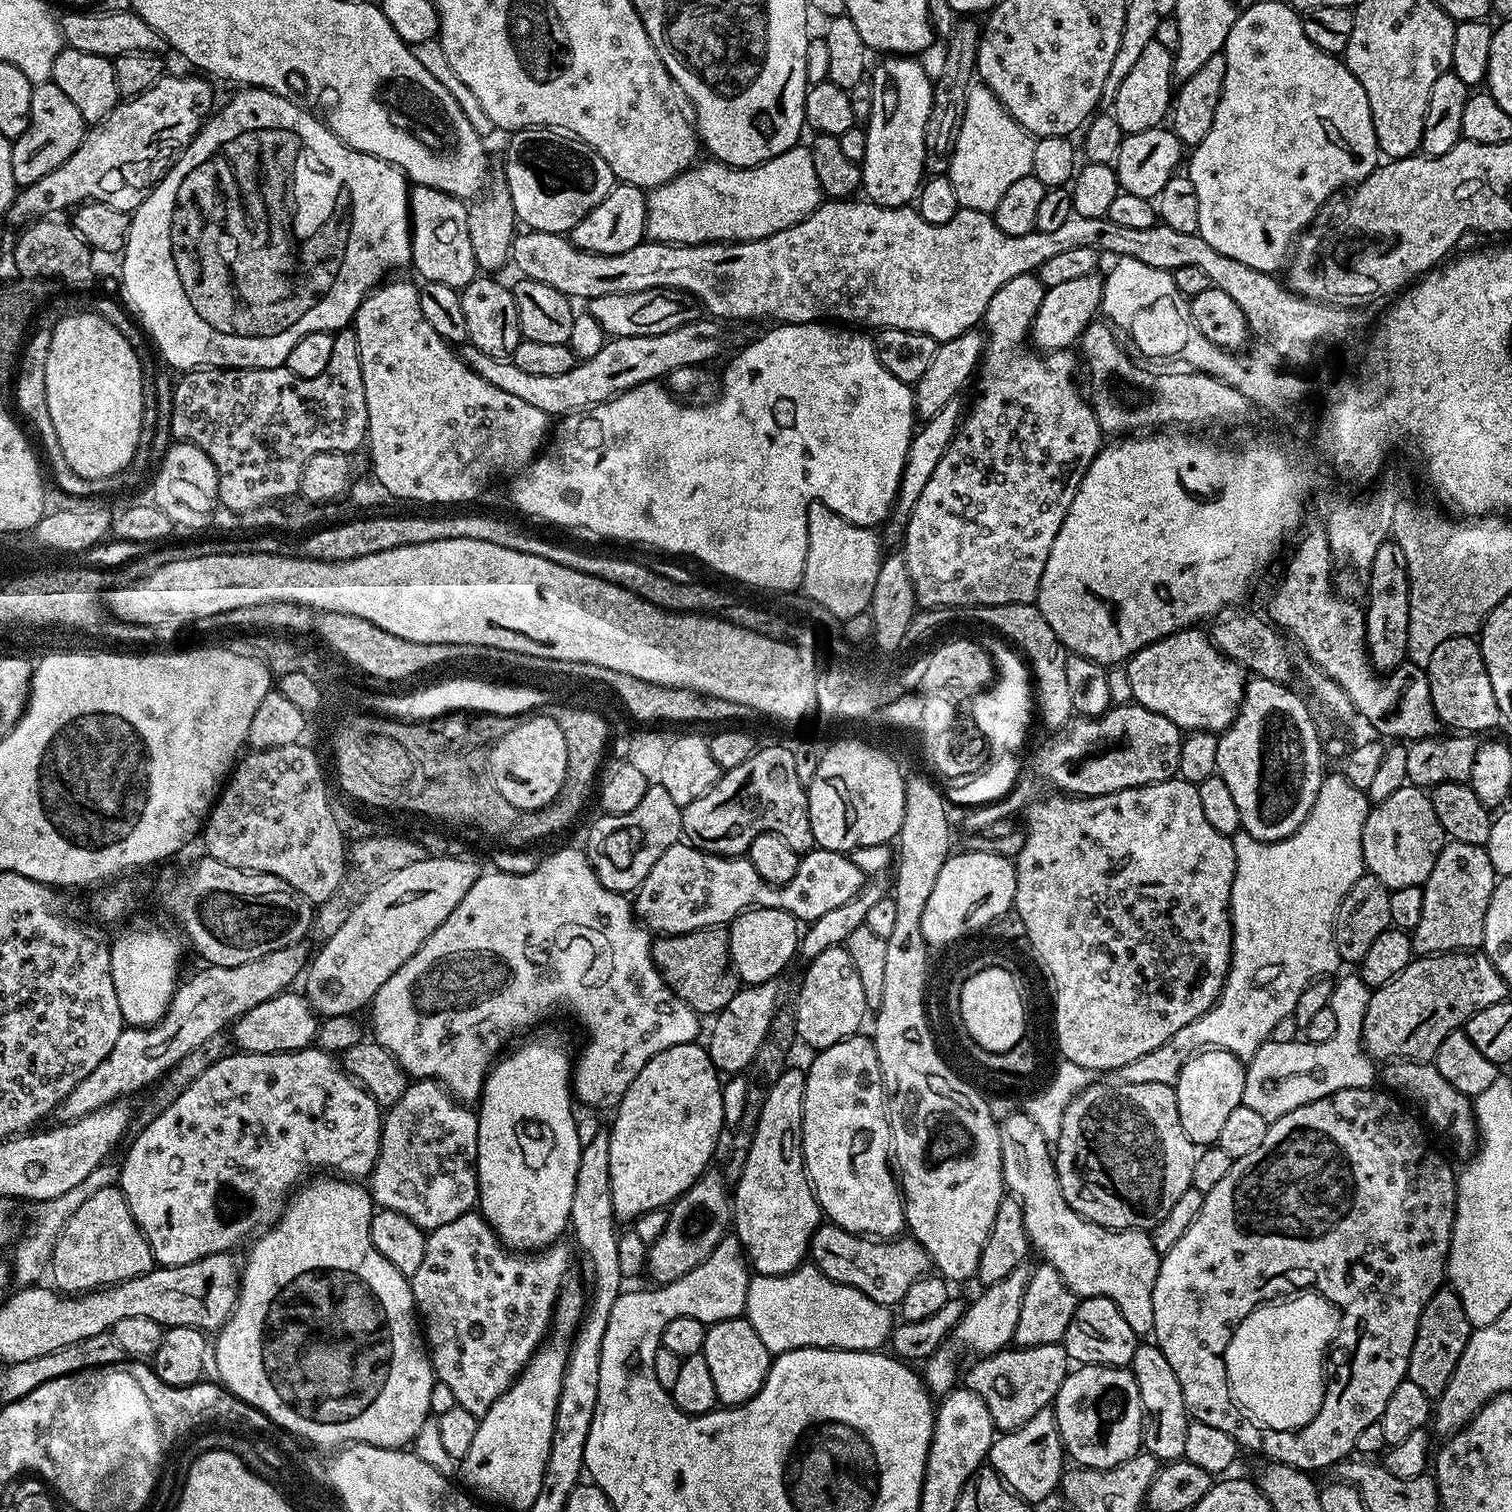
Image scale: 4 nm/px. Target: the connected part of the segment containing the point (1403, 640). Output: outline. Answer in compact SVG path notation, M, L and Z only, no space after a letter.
M1385 542L1382 546L1378 546L1378 554L1374 554L1372 568L1368 571L1366 587L1368 587L1368 604L1366 603L1364 614L1364 621L1366 622L1366 638L1364 640L1368 644L1368 659L1372 661L1372 667L1377 673L1387 674L1408 660L1410 582L1408 581L1406 554L1402 552L1402 546L1398 546L1395 542Z

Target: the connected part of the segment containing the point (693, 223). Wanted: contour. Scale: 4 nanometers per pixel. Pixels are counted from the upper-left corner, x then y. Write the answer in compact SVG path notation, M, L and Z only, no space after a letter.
M797 146L786 150L782 154L778 154L778 158L770 158L766 162L762 162L753 168L731 168L729 164L719 162L711 162L712 164L703 164L697 162L688 168L682 174L678 174L670 182L666 182L662 186L651 189L647 193L648 197L648 230L647 235L653 241L661 244L714 244L717 242L743 242L745 240L761 240L770 234L778 234L782 230L786 230L790 226L794 226L798 221L805 220L815 208L820 207L822 203L822 193L820 183L818 182L818 174L814 174L814 158L812 157L812 149L808 146Z

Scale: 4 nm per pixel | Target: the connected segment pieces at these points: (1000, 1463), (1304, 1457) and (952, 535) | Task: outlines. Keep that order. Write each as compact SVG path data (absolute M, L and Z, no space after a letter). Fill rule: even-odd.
M1047 1407L1038 1410L1030 1422L1018 1426L1013 1432L997 1435L988 1451L987 1463L1015 1496L1020 1496L1026 1503L1035 1506L1059 1489L1060 1477L1066 1471L1064 1460L1066 1461L1066 1453L1056 1425L1056 1413Z
M1373 1086L1371 1088L1347 1088L1346 1090L1338 1090L1334 1094L1330 1094L1326 1098L1318 1098L1314 1102L1310 1102L1306 1106L1298 1106L1298 1110L1290 1110L1290 1114L1286 1114L1282 1118L1271 1121L1266 1130L1266 1138L1262 1138L1260 1145L1254 1150L1250 1150L1250 1154L1246 1154L1242 1158L1232 1161L1230 1166L1230 1174L1226 1174L1226 1178L1222 1178L1222 1182L1218 1182L1218 1186L1214 1186L1214 1190L1204 1193L1204 1201L1202 1202L1202 1210L1198 1214L1198 1218L1194 1218L1194 1222L1190 1226L1190 1230L1186 1230L1186 1234L1182 1234L1182 1238L1178 1238L1178 1242L1174 1242L1174 1246L1170 1246L1168 1252L1163 1253L1160 1258L1160 1265L1158 1266L1158 1278L1154 1282L1154 1294L1152 1295L1152 1305L1154 1306L1154 1326L1152 1332L1154 1333L1154 1343L1162 1350L1162 1354L1166 1354L1166 1362L1170 1362L1174 1374L1178 1377L1178 1386L1182 1386L1182 1398L1188 1407L1188 1415L1192 1420L1198 1422L1206 1422L1206 1426L1215 1426L1217 1430L1223 1430L1226 1434L1230 1434L1230 1438L1236 1440L1237 1445L1241 1449L1249 1448L1252 1452L1257 1452L1260 1456L1265 1456L1263 1459L1268 1462L1275 1462L1277 1464L1285 1464L1286 1466L1294 1466L1301 1468L1304 1472L1309 1474L1315 1473L1315 1468L1331 1469L1333 1465L1339 1463L1341 1460L1347 1460L1353 1455L1356 1443L1358 1442L1358 1434L1362 1434L1362 1430L1366 1430L1366 1426L1377 1423L1382 1414L1382 1410L1386 1410L1386 1402L1390 1399L1390 1394L1394 1394L1394 1389L1398 1387L1398 1382L1402 1382L1408 1375L1408 1363L1410 1362L1410 1354L1414 1346L1414 1338L1418 1330L1418 1322L1422 1310L1426 1306L1426 1302L1439 1288L1445 1283L1446 1269L1448 1267L1448 1251L1450 1250L1450 1242L1452 1241L1452 1227L1454 1226L1454 1218L1456 1217L1456 1182L1458 1179L1457 1173L1452 1173L1452 1168L1448 1165L1448 1160L1439 1152L1438 1149L1432 1148L1432 1144L1428 1141L1428 1136L1424 1133L1425 1125L1419 1119L1415 1120L1406 1109L1405 1105L1391 1091L1381 1090L1379 1087ZM1289 1290L1311 1290L1320 1293L1331 1304L1336 1305L1340 1309L1340 1331L1336 1333L1336 1339L1330 1349L1330 1379L1327 1381L1324 1390L1324 1401L1318 1410L1318 1414L1310 1422L1306 1422L1306 1426L1301 1428L1291 1428L1291 1430L1274 1430L1273 1428L1266 1428L1263 1424L1257 1424L1239 1404L1236 1403L1232 1397L1232 1387L1228 1381L1226 1374L1226 1362L1224 1355L1226 1354L1226 1346L1230 1342L1230 1338L1234 1334L1234 1330L1241 1324L1250 1313L1259 1308L1260 1305L1275 1301L1281 1294L1287 1293Z
M1027 272L1018 278L1010 278L994 298L990 298L990 306L984 311L982 321L983 331L986 333L984 354L978 365L978 380L980 376L980 393L976 401L970 404L966 415L960 421L960 429L956 437L950 442L946 454L934 466L934 474L930 474L930 482L922 489L918 503L908 519L902 541L902 555L906 562L906 570L910 570L910 582L914 586L917 605L926 608L955 608L967 609L969 606L989 608L999 604L1030 604L1035 601L1040 592L1042 570L1046 570L1046 558L1050 558L1050 546L1054 546L1054 538L1058 538L1058 530L1070 510L1070 502L1074 502L1074 494L1094 458L1102 447L1102 433L1091 404L1088 403L1085 393L1076 389L1076 380L1072 375L1078 372L1078 356L1075 351L1061 350L1059 352L1044 352L1033 350L1026 341L1032 331L1032 323L1038 314L1038 306L1042 306L1042 298L1046 289L1039 275Z

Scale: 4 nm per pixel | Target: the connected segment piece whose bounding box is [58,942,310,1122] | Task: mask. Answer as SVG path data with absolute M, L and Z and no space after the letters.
M301 942L294 946L286 946L282 950L274 950L274 954L254 958L254 962L242 962L242 966L214 964L204 966L201 972L194 973L185 984L183 981L177 987L166 1014L151 1028L125 1027L118 1042L114 1042L114 1050L110 1050L110 1054L106 1054L106 1058L102 1058L102 1062L98 1062L98 1066L90 1070L90 1074L86 1074L86 1078L82 1078L82 1082L78 1082L78 1086L74 1086L74 1090L62 1101L58 1109L59 1119L64 1122L77 1120L102 1106L115 1104L121 1098L128 1098L131 1092L136 1092L139 1088L147 1089L155 1085L156 1081L165 1076L179 1060L186 1058L186 1054L190 1054L194 1046L206 1042L206 1038L214 1038L214 1034L224 1032L239 1016L246 1014L246 1010L254 1010L254 1006L262 1006L262 1002L274 998L278 993L289 991L295 985L292 983L301 979L309 963L310 951L308 952L306 945L307 943Z

